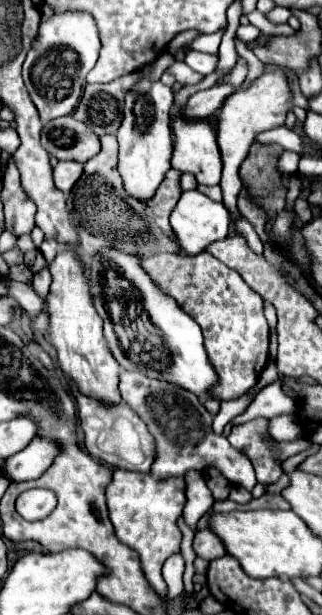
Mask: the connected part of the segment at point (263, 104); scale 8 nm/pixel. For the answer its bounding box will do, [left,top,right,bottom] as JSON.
[216,71,292,255]

